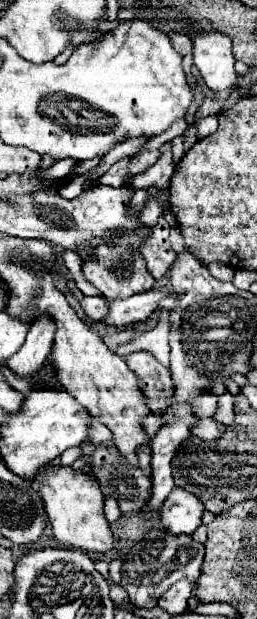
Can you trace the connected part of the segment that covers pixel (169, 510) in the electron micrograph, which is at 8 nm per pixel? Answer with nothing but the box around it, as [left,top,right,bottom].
[161,486,203,534]

